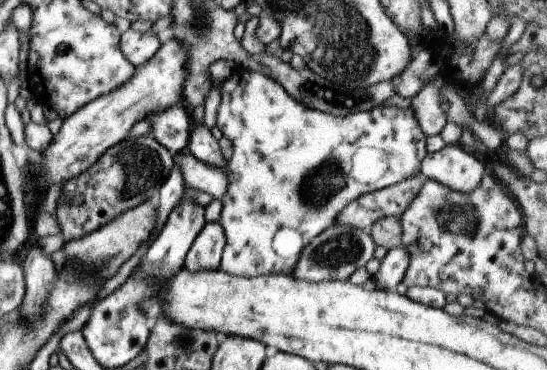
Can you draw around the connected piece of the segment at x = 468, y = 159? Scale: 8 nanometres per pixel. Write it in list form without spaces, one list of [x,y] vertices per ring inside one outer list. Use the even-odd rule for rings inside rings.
[[[445,145],[441,150],[425,155],[420,164],[420,172],[426,179],[437,181],[454,191],[471,194],[480,187],[481,178],[485,174],[485,164],[462,145]]]

